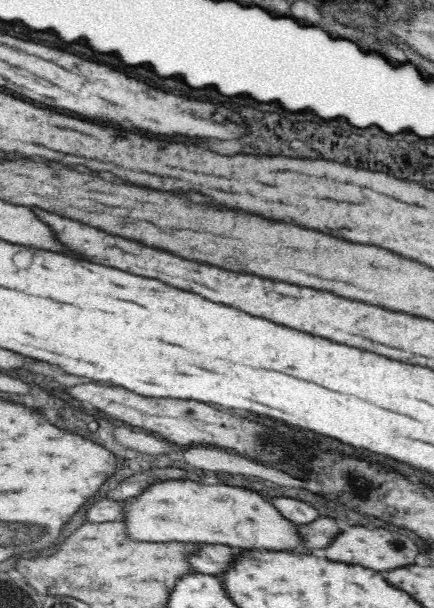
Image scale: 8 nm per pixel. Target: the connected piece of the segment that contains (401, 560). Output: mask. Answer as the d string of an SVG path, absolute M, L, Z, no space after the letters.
M350 527L346 531L342 531L328 547L326 547L326 557L332 561L344 561L344 563L352 563L352 565L362 565L374 571L388 571L388 569L396 569L396 567L404 567L414 563L418 555L418 547L414 545L412 539L394 533L394 531L386 531L386 529L366 529L366 527Z

